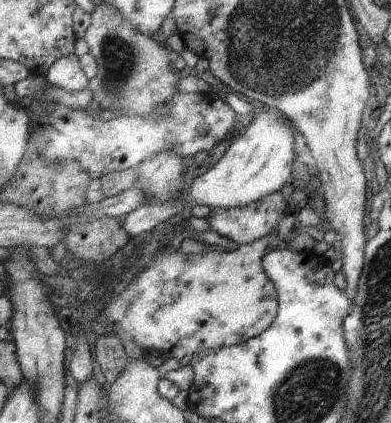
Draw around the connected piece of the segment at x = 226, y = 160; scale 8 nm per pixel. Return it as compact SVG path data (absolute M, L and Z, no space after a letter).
M267 109L256 113L245 132L232 141L225 154L218 163L207 170L206 173L194 179L191 187L188 187L183 196L173 202L150 202L142 204L128 216L122 217L122 225L130 237L138 237L142 233L152 231L159 223L168 222L168 219L184 206L206 205L206 207L218 209L232 209L256 204L257 201L269 195L282 191L282 187L295 184L295 159L297 153L294 150L294 135L292 135L294 123L282 115L276 118Z

